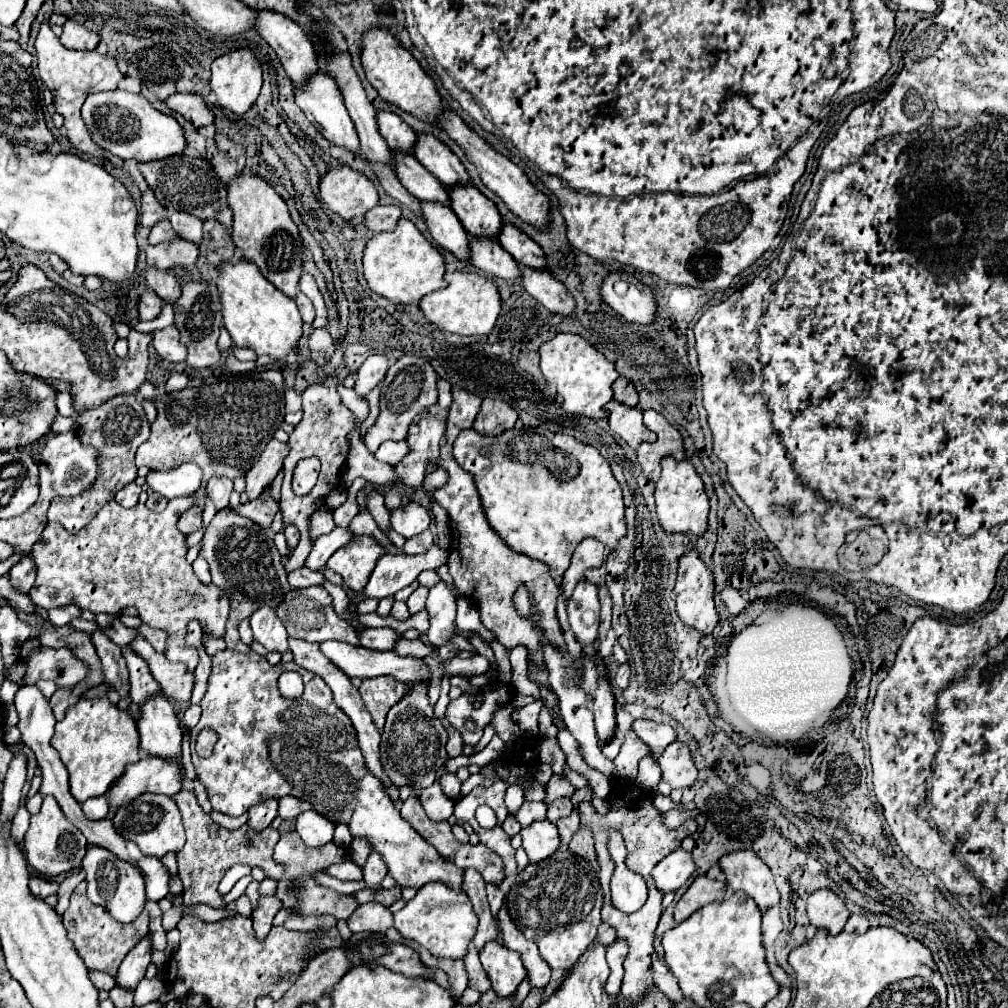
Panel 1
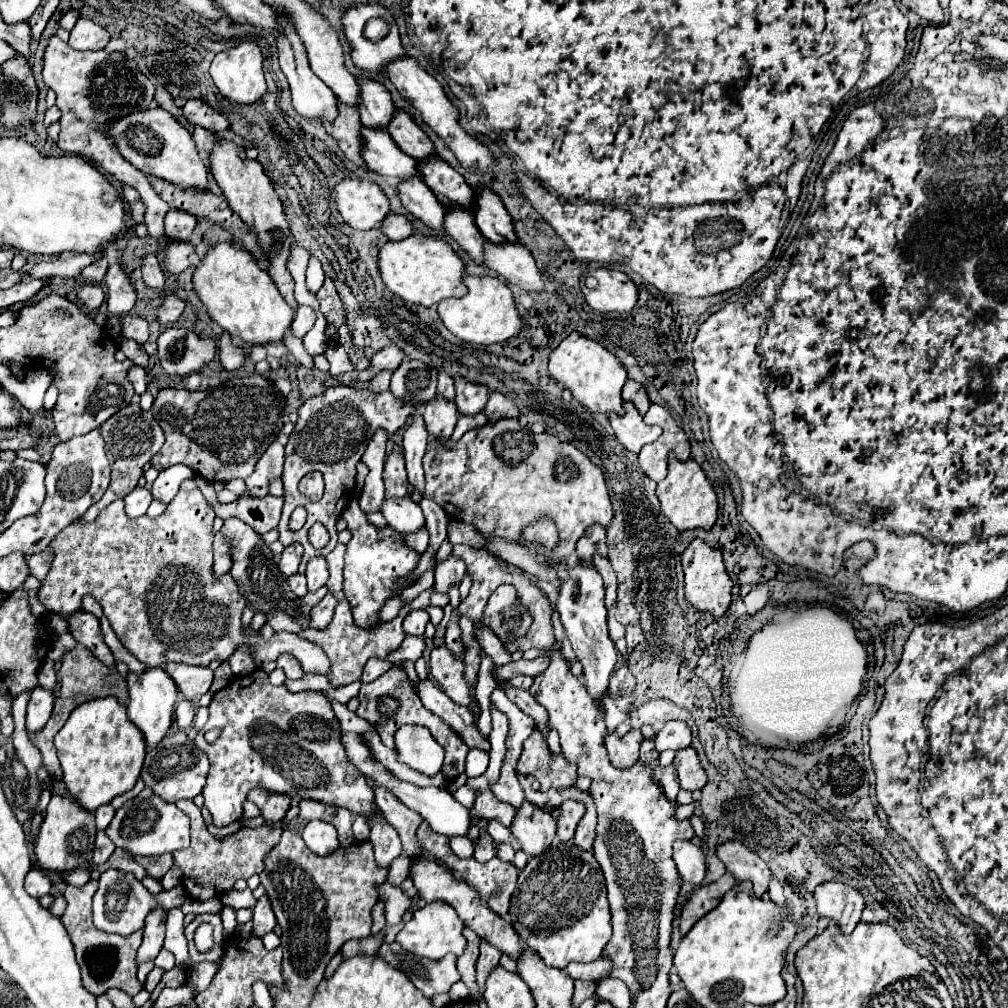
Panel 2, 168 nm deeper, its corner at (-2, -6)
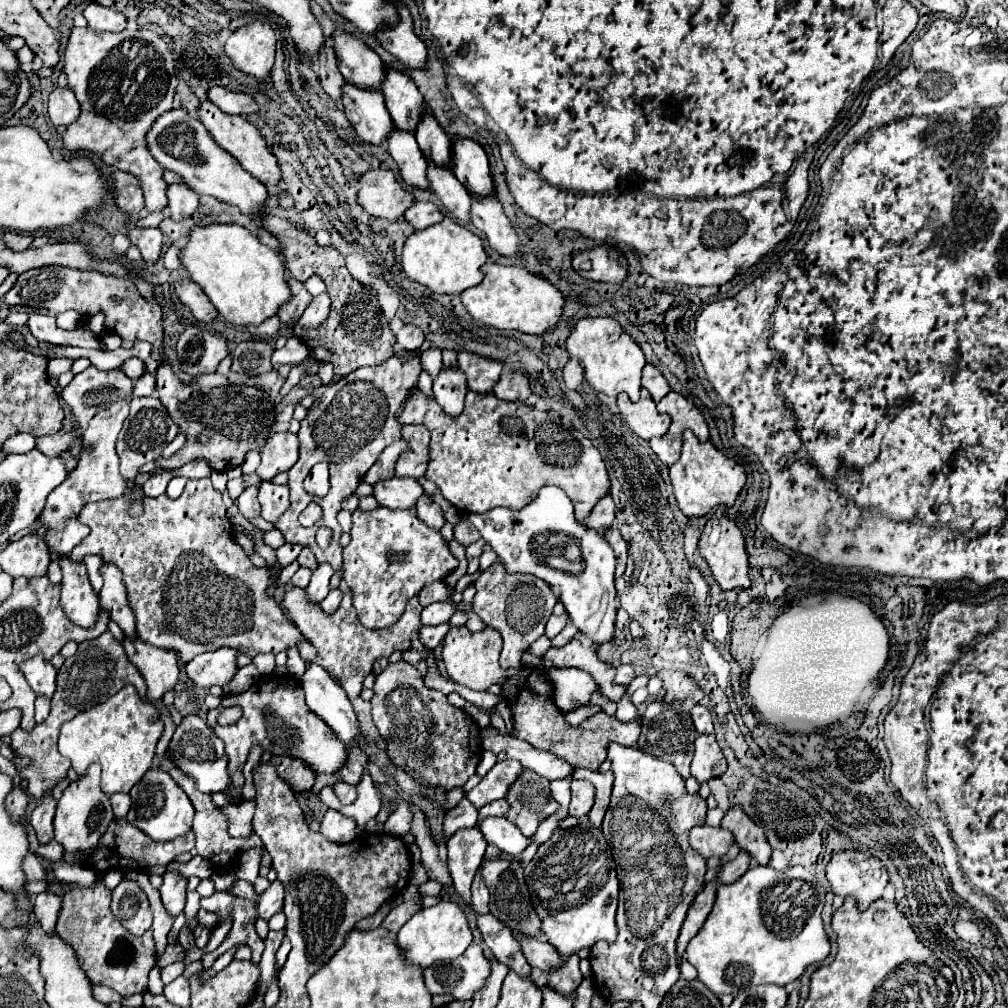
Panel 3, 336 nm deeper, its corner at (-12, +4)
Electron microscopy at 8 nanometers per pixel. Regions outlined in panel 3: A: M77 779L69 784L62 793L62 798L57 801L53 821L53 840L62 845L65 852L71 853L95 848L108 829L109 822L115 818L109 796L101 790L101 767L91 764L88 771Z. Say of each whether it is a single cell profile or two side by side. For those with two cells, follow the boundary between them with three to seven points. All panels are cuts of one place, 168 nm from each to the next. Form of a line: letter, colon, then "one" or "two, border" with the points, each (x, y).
A: one

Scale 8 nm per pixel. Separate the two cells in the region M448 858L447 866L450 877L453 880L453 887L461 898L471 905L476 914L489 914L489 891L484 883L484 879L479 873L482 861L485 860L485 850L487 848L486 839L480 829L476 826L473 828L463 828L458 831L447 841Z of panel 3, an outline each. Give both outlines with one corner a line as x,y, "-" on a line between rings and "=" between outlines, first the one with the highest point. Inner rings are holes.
476,826
456,831
447,842
447,866
453,880
453,887
465,903
470,904
474,876
486,858
486,839
=
476,873
471,885
471,907
476,914
489,914
489,891
481,877
481,873

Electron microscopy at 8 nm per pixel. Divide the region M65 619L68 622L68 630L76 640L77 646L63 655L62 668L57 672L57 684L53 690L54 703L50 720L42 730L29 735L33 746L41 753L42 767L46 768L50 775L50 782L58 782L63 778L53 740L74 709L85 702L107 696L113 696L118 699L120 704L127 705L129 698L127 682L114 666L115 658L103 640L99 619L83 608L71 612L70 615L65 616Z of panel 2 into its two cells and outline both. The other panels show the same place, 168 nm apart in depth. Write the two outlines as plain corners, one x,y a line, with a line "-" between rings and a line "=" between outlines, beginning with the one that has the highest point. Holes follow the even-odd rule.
81,608
65,616
68,630
77,644
88,648
105,666
113,666
115,658
106,647
100,627
100,621
92,613
=
77,644
74,649
63,655
61,664
62,668
57,672
57,684
53,690
54,703
52,716
50,716
50,720
48,720
48,723
44,725
42,730
29,735
33,746
41,753
42,767
46,768
50,775
50,782
58,782
63,778
63,772
57,758
57,750
53,740
57,732
63,728
74,709
85,702
107,696
113,696
118,699
120,704
127,705
129,698
127,682
119,674
116,667
114,665
105,666
88,648

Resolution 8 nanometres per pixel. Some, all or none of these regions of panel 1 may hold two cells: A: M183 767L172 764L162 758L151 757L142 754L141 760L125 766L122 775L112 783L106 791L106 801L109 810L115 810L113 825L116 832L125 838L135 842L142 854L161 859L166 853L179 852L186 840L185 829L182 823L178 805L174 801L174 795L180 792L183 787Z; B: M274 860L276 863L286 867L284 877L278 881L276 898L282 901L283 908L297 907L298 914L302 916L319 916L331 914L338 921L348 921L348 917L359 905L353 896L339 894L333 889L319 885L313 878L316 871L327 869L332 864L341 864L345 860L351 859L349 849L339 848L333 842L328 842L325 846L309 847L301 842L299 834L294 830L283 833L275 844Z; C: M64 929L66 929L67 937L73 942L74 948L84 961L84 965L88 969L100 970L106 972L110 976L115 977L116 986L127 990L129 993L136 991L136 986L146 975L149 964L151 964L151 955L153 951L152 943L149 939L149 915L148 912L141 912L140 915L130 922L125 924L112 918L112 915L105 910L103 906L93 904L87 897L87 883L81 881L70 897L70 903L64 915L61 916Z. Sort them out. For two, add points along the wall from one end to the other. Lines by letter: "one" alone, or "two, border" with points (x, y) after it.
A: two, border (172, 796), (165, 793), (148, 791), (141, 793), (117, 811)
B: one
C: two, border (148, 935), (121, 960), (115, 977)

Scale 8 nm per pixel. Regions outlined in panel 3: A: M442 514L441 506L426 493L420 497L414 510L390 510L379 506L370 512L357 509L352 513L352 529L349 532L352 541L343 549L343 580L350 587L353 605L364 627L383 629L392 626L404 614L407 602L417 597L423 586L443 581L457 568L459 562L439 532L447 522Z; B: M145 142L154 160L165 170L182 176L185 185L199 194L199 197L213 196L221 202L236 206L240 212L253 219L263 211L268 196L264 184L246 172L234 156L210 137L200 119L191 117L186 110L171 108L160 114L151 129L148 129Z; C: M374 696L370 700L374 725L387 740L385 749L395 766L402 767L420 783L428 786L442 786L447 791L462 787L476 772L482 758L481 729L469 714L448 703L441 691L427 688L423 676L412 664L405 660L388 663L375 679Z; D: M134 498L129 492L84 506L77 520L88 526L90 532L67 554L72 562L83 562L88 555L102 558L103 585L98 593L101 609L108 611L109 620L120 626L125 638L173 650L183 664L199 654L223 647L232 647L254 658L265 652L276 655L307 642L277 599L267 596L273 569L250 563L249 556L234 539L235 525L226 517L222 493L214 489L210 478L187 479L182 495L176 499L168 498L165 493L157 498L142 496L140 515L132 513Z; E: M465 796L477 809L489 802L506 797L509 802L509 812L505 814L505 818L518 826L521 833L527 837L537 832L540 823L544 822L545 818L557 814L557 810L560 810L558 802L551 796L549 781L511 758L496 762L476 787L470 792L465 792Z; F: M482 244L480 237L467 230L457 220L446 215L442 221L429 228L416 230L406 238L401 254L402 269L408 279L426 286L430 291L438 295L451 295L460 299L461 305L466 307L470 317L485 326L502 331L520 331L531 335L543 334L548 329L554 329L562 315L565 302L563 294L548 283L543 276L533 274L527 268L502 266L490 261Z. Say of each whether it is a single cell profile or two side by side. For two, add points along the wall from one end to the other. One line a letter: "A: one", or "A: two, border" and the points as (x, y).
A: two, border (414, 510), (421, 520), (438, 531)
B: one
C: one
D: two, border (104, 563), (112, 563), (121, 572), (121, 581), (134, 617), (137, 638)
E: two, border (525, 768), (509, 786), (505, 796)
F: two, border (489, 260), (480, 267), (482, 279), (476, 285), (464, 289), (456, 296)

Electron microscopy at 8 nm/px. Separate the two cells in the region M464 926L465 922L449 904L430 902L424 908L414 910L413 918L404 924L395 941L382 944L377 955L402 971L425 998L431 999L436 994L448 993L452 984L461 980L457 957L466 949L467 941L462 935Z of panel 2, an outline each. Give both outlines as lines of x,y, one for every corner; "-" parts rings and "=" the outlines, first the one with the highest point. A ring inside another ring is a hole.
442,901
430,902
425,904
424,908
414,910
413,918
404,924
395,941
402,946
402,949
429,960
437,961
450,953
460,957
467,943
466,938
462,935
464,926
465,922
458,917
449,904
=
394,941
382,944
377,955
402,971
428,999
436,994
448,993
452,984
461,980
457,957
451,953
437,961
429,960
411,954

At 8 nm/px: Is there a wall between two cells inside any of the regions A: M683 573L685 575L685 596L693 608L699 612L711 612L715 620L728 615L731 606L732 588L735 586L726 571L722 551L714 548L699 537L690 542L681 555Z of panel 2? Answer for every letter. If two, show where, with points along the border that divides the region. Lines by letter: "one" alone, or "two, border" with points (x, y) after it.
A: one

